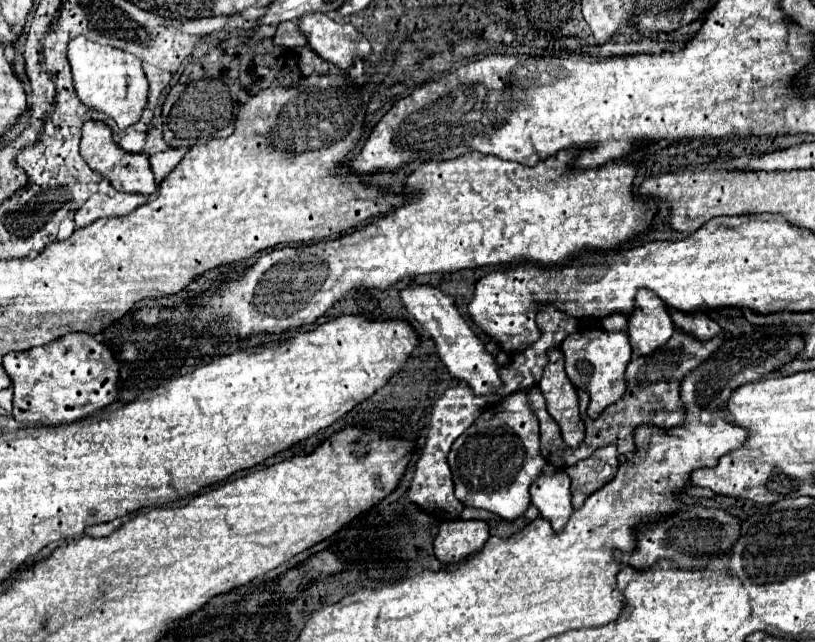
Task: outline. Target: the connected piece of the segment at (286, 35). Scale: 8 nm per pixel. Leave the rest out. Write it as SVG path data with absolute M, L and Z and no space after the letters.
M298 22L278 24L278 32L276 32L276 36L274 36L272 40L274 40L274 44L286 46L286 48L306 46L306 38L302 36L302 32L300 32L300 28L298 28Z

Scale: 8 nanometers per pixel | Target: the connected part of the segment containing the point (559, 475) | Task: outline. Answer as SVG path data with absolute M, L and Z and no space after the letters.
M564 470L556 472L554 476L540 476L530 486L532 504L540 510L540 516L550 520L552 528L558 532L558 528L564 528L564 524L570 518L570 478Z

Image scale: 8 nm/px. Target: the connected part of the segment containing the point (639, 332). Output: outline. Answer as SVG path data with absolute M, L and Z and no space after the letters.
M640 290L636 310L628 316L628 338L636 356L648 356L674 334L674 322L664 302L650 290Z

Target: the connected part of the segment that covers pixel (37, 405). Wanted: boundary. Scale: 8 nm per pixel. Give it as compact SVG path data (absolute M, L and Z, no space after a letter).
M86 332L66 334L26 352L10 352L2 360L14 388L12 416L18 422L64 424L84 418L118 398L118 364L112 352Z

